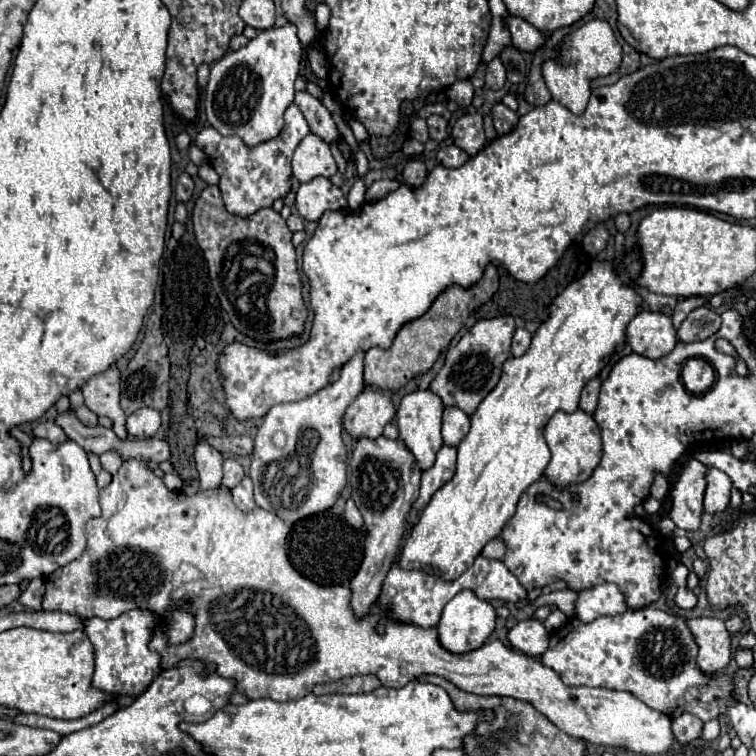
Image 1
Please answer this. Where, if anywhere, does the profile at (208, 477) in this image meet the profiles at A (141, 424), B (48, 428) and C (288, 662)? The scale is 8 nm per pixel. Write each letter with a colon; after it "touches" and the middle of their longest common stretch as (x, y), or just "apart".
A: apart
B: apart
C: touches (209, 489)

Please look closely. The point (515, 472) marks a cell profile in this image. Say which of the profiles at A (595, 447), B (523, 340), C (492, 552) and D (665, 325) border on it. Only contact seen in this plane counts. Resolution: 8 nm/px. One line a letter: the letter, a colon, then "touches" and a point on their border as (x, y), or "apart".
A: touches (545, 439)
B: touches (526, 350)
C: touches (488, 542)
D: touches (628, 324)

